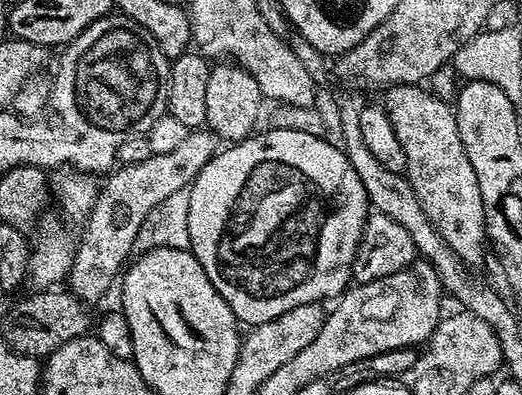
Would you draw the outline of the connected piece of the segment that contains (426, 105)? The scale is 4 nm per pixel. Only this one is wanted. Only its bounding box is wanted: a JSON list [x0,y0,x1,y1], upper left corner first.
[383,83,467,169]

